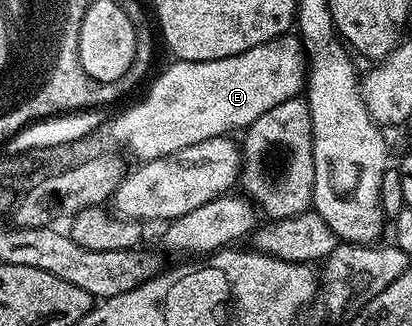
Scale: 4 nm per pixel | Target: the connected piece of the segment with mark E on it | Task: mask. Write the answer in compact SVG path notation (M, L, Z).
M284 34L277 40L253 46L253 50L245 50L229 58L176 59L171 63L175 64L169 65L155 81L150 81L151 89L144 100L137 101L132 108L125 109L116 120L114 118L110 121L112 138L121 147L128 148L136 156L136 161L156 160L185 146L205 142L214 136L226 136L247 129L254 120L261 118L261 114L265 114L265 110L273 110L273 106L281 102L296 99L304 91L308 69L304 46L291 34Z

